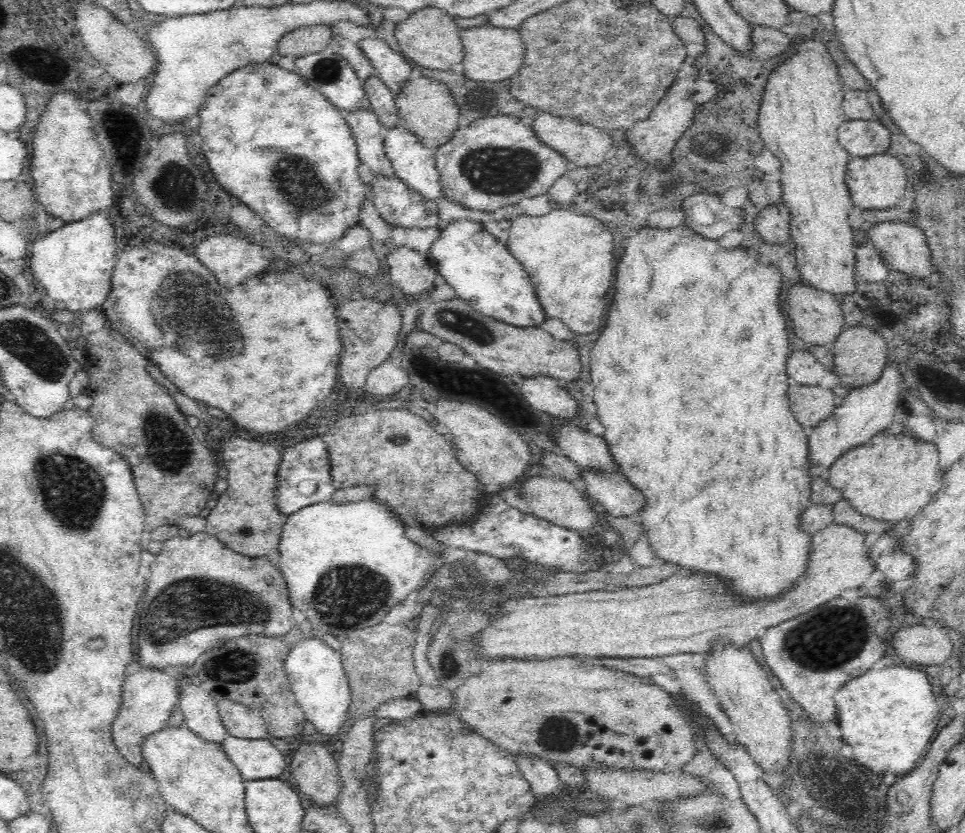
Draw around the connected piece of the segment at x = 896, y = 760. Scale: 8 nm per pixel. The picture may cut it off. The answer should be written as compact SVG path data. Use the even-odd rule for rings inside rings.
M909 664L868 669L835 692L841 740L854 748L856 760L870 773L908 773L937 733L943 705L937 691L935 679Z

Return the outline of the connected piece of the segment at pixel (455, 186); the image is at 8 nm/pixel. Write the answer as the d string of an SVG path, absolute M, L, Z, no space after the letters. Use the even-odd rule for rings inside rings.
M512 115L481 116L466 126L456 128L446 144L435 148L434 160L443 196L464 208L494 212L498 208L517 204L522 198L546 193L550 186L570 169L562 155L540 144L532 127Z

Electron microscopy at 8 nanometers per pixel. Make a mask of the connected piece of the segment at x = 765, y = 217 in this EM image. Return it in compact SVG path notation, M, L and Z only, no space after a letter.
M783 202L768 204L754 218L754 228L770 244L787 244L791 239L789 208Z

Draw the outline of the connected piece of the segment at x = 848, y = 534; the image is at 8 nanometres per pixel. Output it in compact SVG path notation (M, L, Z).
M830 522L828 526L824 526L820 530L813 533L813 541L811 546L811 560L808 570L802 579L799 580L795 587L792 587L788 594L784 595L782 599L776 599L772 603L736 603L736 599L728 599L728 595L724 595L724 591L720 588L720 583L716 583L716 579L712 579L710 575L676 575L669 576L666 580L661 580L656 584L649 584L640 587L621 587L620 589L610 591L588 591L581 593L570 593L566 595L549 595L544 597L513 597L502 605L502 614L500 616L492 616L486 614L484 628L480 628L480 632L472 632L468 634L468 654L472 655L472 658L478 659L480 663L496 662L502 659L518 659L518 660L546 660L546 659L559 659L560 657L578 657L584 656L584 658L590 659L627 659L636 657L665 657L668 655L679 655L682 653L704 653L706 656L710 652L714 651L716 647L734 647L736 649L746 647L750 644L751 640L754 640L756 636L763 634L767 628L779 625L780 623L786 622L794 618L796 615L810 612L823 604L826 604L829 600L840 597L843 590L850 590L851 588L859 588L862 586L870 574L877 570L874 557L870 555L870 548L864 546L864 540L866 540L867 533L862 533L859 529L857 530L851 524L836 524Z

